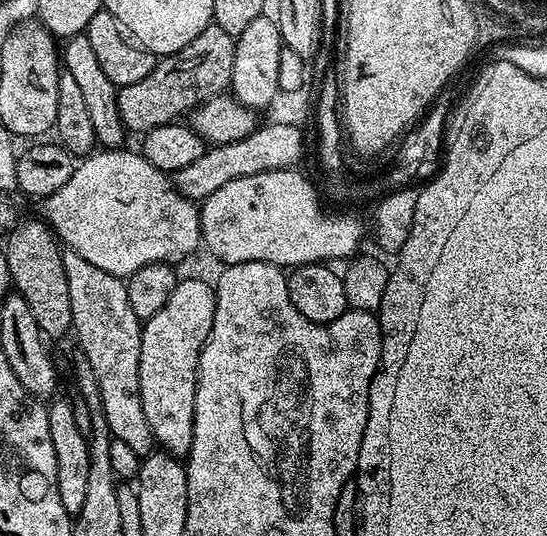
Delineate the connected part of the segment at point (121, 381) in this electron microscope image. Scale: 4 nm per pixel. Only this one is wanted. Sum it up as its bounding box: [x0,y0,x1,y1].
[62,252,157,457]

